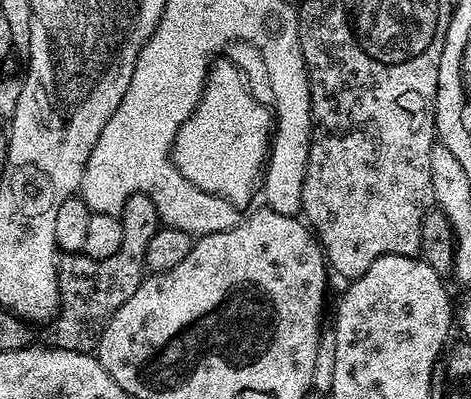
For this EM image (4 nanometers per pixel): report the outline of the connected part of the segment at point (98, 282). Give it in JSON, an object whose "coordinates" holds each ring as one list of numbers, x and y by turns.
{"coordinates":[[146,203,135,204,123,209,123,241,121,250,104,260,94,260,82,254,67,254,58,261,59,265,59,311,53,321,55,327,54,347,91,352,96,347,105,326,129,302,137,286,145,279,145,246,149,238,161,226,159,215]]}

